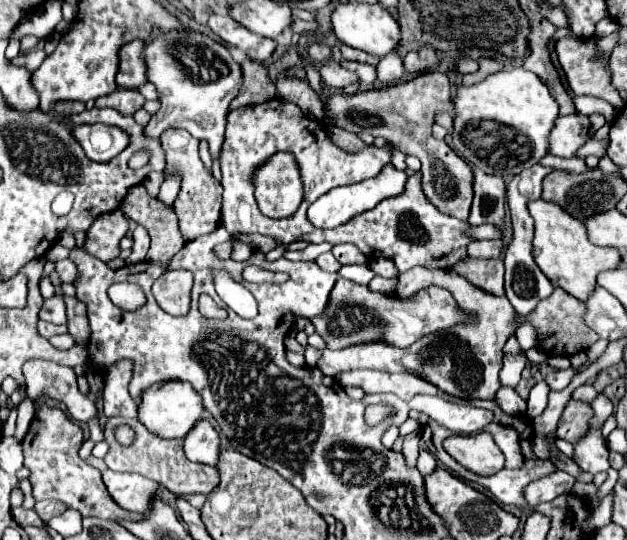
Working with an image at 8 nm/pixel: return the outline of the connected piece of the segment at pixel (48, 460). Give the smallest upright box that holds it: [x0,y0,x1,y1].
[23,405,143,521]

